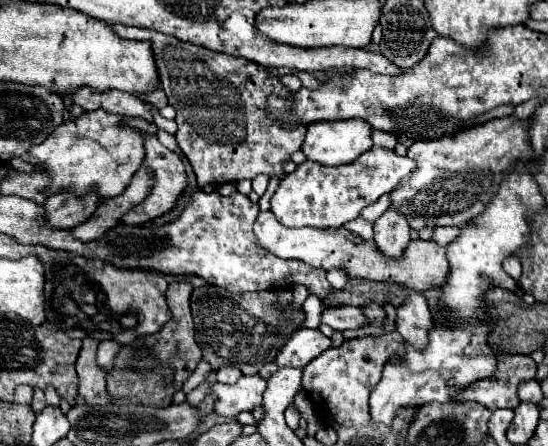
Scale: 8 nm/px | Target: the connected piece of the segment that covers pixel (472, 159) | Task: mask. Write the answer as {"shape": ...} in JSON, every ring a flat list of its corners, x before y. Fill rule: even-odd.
{"shape":[[501,117,457,135,413,143,407,157,417,163,417,169,409,175,405,187,397,187,397,191,389,195,391,209,399,211,409,227,417,231,443,225,463,227,493,197,493,191,497,191,497,183,501,181,501,171,509,167,513,159,525,159,525,155,529,155,525,123,527,121,517,121,515,117]]}

